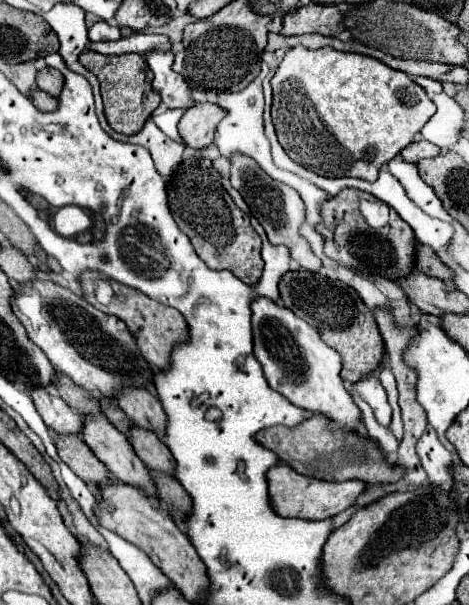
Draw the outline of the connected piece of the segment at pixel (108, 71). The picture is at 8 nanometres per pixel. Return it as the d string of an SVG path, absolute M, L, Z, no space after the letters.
M83 51L79 55L79 63L83 67L87 67L89 71L93 71L97 75L99 83L101 83L105 117L107 117L109 125L123 135L139 133L141 127L145 125L147 117L161 103L159 93L155 93L155 89L151 87L153 73L147 67L143 55L135 55L135 53L129 53L129 55L101 55L101 53L95 53L95 51Z

